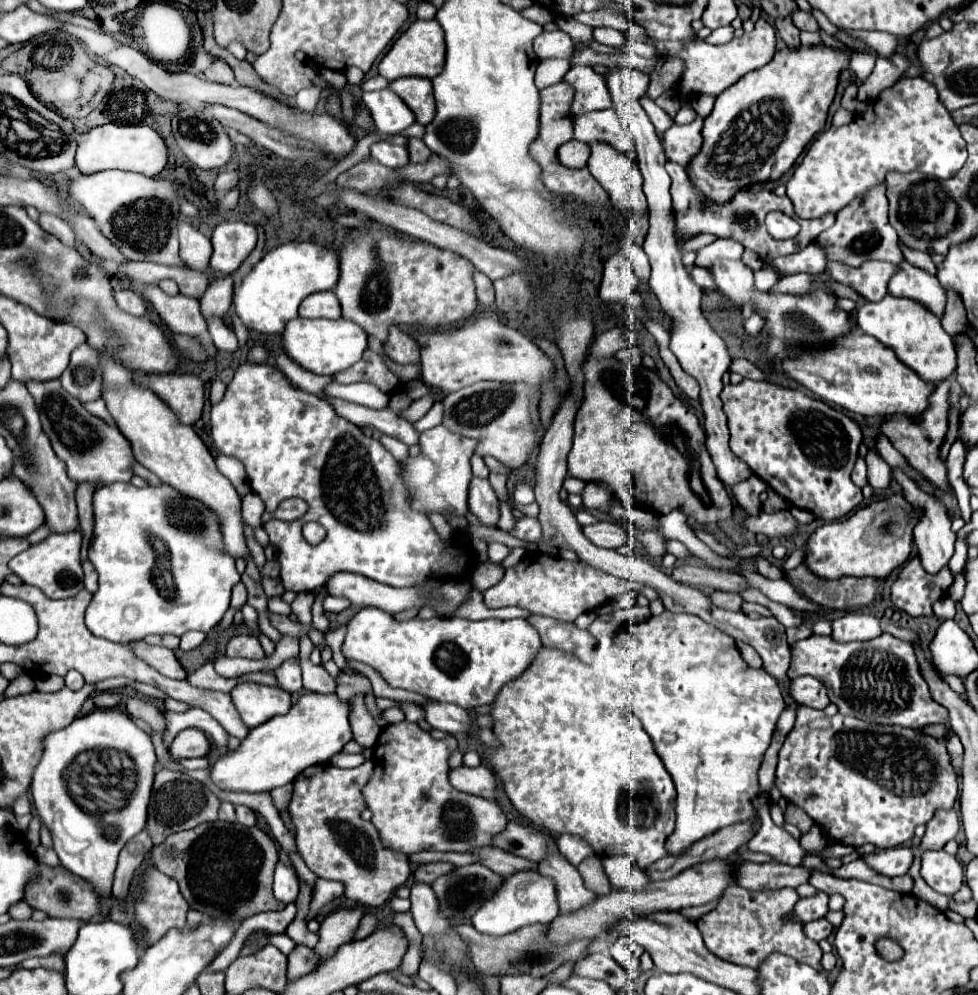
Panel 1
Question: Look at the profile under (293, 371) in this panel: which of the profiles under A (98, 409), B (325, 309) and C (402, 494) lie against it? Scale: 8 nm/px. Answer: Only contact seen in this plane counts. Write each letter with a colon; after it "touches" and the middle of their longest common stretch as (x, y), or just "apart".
A: apart
B: apart
C: touches (292, 384)

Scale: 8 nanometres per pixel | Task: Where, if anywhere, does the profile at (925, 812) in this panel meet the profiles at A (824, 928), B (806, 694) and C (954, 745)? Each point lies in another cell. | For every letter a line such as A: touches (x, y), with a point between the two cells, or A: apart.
A: apart
B: touches (809, 706)
C: touches (948, 751)

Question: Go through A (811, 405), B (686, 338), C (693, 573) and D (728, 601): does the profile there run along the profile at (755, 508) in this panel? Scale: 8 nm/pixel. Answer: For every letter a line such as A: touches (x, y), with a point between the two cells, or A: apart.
A: touches (761, 478)
B: touches (740, 481)
C: apart
D: apart

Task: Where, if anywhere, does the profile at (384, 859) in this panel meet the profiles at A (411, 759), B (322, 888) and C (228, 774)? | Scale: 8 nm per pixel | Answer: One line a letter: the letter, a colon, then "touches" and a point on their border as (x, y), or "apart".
A: touches (383, 842)
B: touches (335, 881)
C: touches (308, 767)

